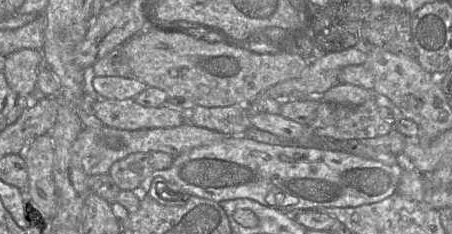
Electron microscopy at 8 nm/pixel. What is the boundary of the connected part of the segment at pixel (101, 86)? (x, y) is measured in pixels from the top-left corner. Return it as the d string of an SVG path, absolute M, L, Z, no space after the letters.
M96 76L93 86L102 98L125 100L134 98L148 86L138 78L119 76Z

